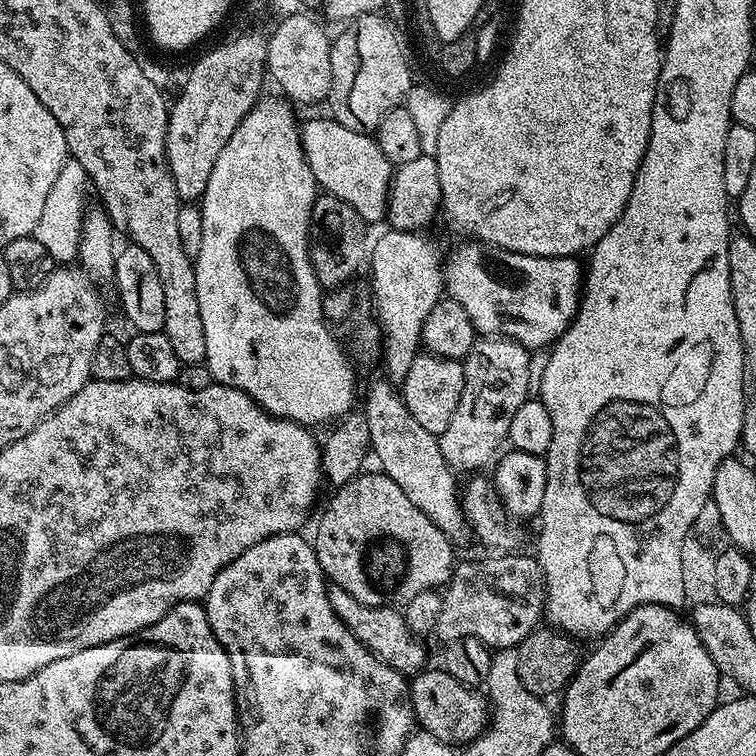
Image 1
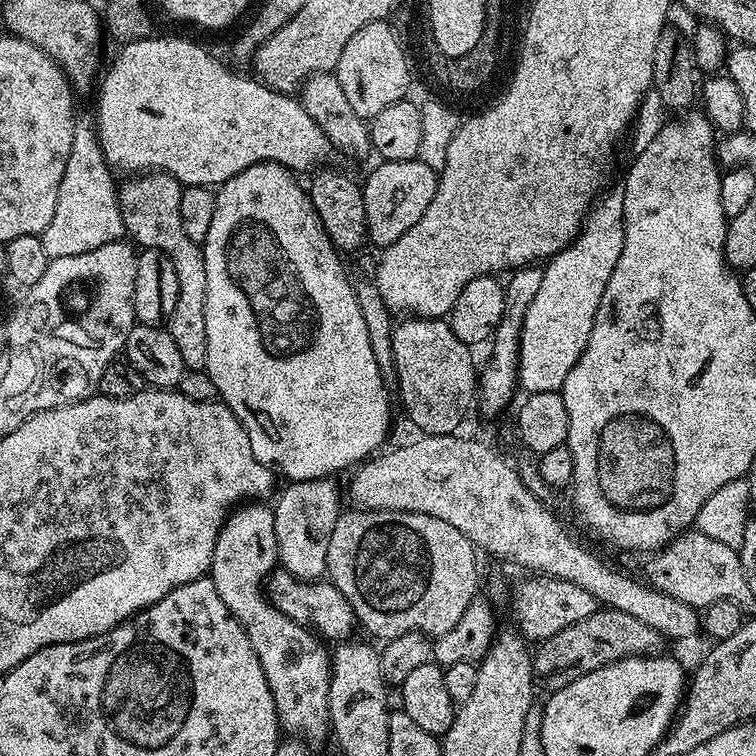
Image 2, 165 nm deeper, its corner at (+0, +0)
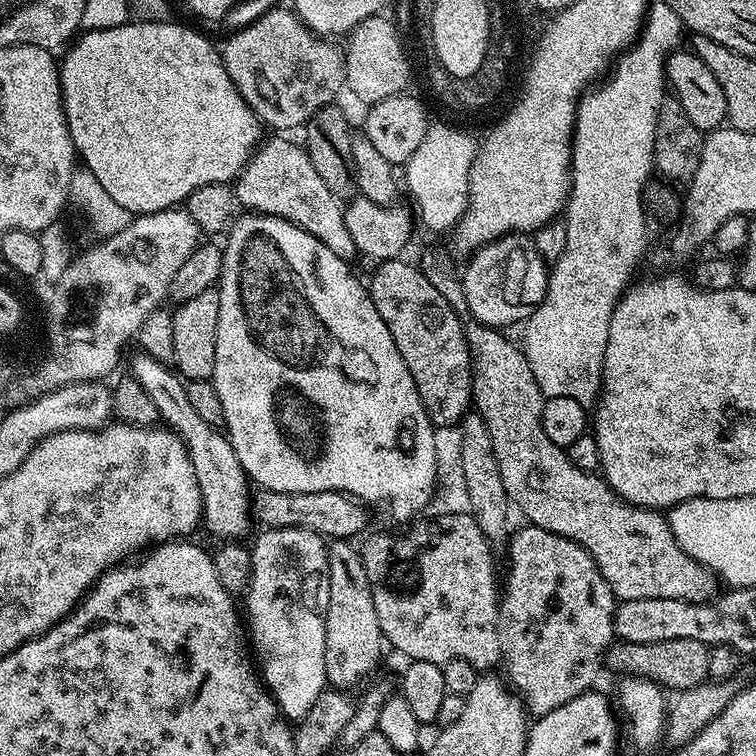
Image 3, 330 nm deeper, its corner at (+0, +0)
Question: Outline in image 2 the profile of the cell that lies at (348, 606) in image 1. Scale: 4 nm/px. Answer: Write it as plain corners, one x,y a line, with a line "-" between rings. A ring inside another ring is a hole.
277,566
272,569
266,581
266,595
269,602
282,614
286,614
294,622
311,628
325,641
336,642
341,638
351,637
352,628
357,627
356,615
350,602
346,602
342,590
338,590
338,586
334,586
327,578
299,580
297,576
291,576
285,568

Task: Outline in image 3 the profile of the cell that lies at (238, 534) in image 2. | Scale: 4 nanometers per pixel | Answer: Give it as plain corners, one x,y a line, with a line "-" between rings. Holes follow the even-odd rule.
139,354
132,360
130,374
142,382
142,390
158,406
161,421
172,431
177,432
188,448
194,474
198,474
200,496
204,500
203,527
209,528
221,541
236,542
254,528
252,515
253,489
248,475
234,454
234,446
227,435
217,425
205,422
193,409
190,397
186,394
186,383
169,365
158,362
152,356

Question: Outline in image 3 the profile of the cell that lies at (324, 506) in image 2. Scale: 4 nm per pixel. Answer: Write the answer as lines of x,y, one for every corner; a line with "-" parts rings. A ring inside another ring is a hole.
264,528
261,536
257,538
256,545
251,545
252,577
248,583
246,601
248,600
248,616
246,612
246,632
250,637
250,648
254,653
255,663
258,665
259,675
264,681
265,688
276,699
281,713
289,721
299,722
304,715
318,702
318,698
326,691
328,679
326,678
326,610
330,606
330,562
328,561
328,544
325,537
317,532
305,528

